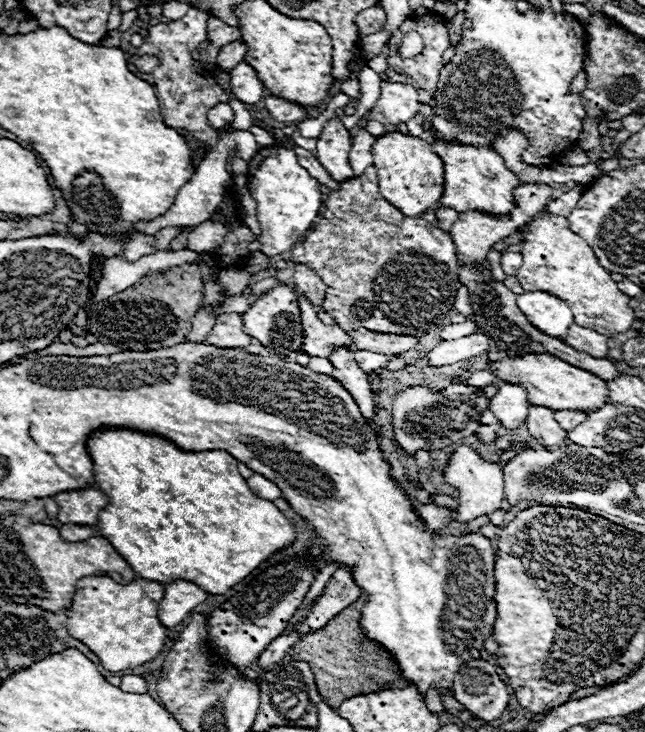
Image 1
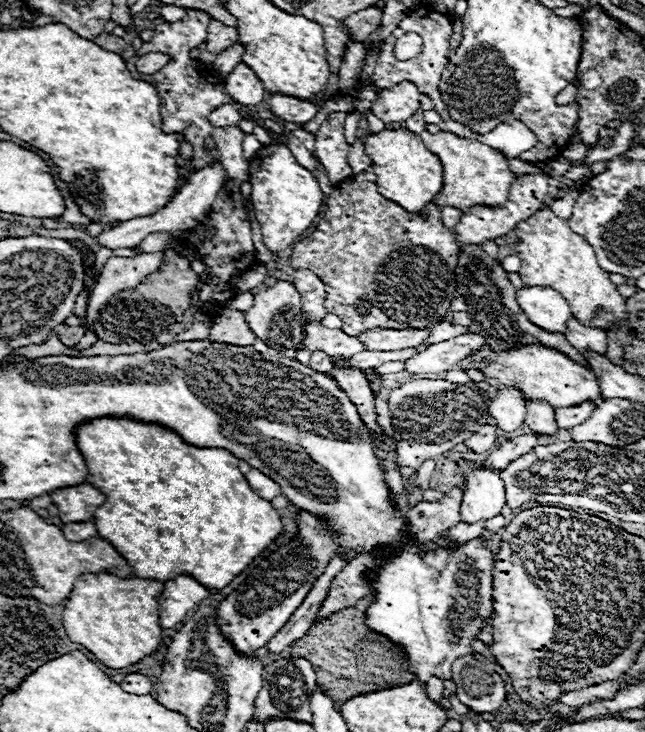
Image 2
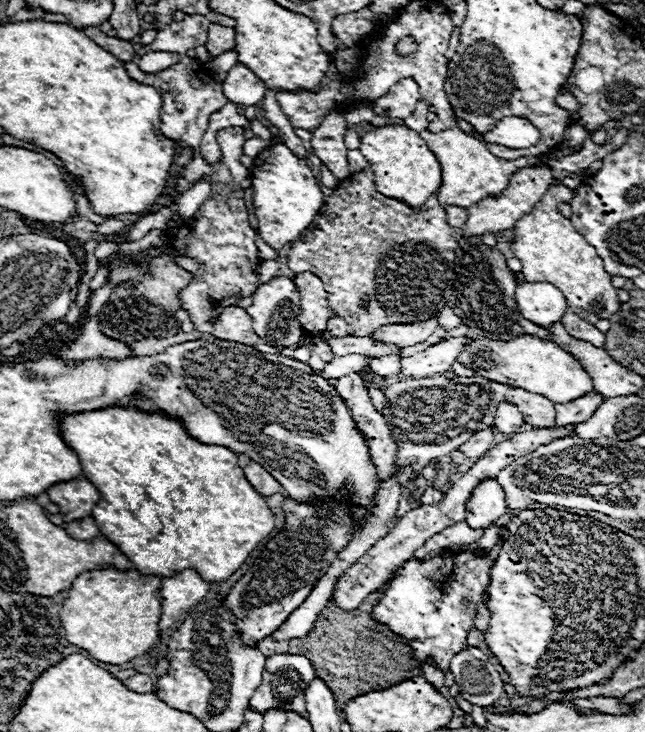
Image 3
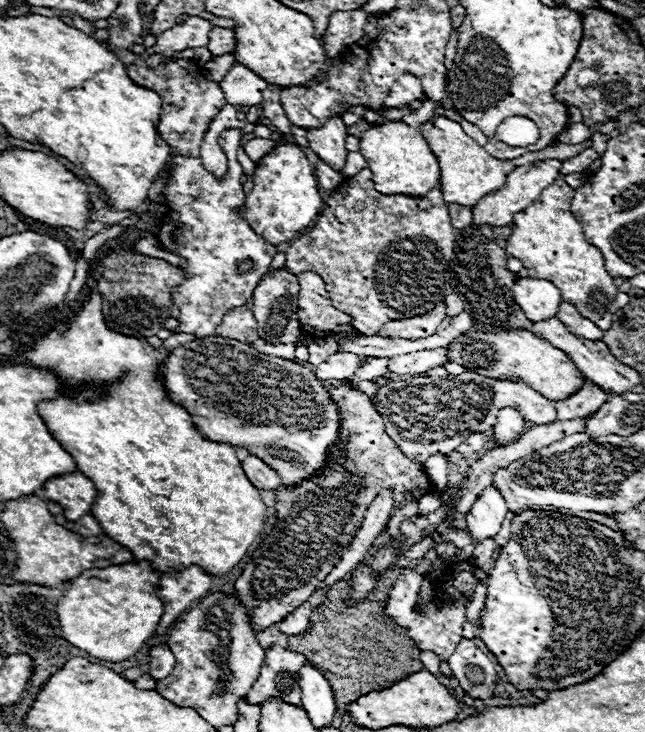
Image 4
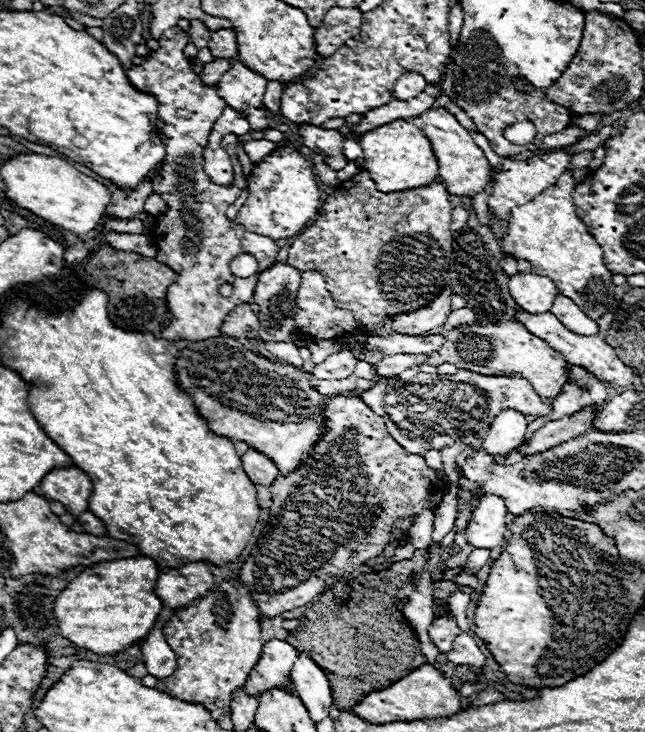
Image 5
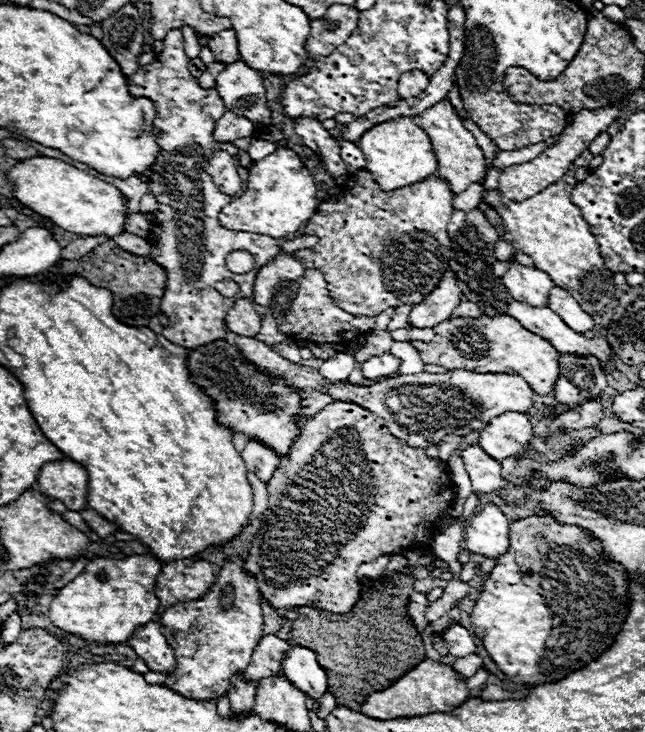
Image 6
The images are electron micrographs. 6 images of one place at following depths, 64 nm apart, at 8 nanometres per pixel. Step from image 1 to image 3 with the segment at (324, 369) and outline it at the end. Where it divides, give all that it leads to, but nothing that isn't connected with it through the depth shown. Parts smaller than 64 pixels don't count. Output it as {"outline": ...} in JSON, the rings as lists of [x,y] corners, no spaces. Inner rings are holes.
{"outline":[[[328,342],[310,344],[310,362],[308,362],[308,366],[318,372],[318,370],[322,370],[322,368],[326,366],[326,362],[332,360],[332,356],[334,356],[334,354],[332,354]]]}

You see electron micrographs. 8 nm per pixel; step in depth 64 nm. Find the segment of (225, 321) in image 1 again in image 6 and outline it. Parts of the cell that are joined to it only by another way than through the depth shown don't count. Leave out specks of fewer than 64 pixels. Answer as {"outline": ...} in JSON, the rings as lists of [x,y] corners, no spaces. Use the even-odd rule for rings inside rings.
{"outline":[[[240,298],[234,302],[232,310],[228,310],[228,318],[226,318],[226,328],[234,334],[240,336],[256,336],[262,320],[260,314],[254,308],[256,304],[250,298]]]}

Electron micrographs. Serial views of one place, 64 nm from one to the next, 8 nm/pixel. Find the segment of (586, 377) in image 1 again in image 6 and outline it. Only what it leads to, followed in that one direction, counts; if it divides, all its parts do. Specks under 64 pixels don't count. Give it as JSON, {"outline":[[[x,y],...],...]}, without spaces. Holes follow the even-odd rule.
{"outline":[[[508,314],[478,316],[478,318],[448,318],[434,326],[436,336],[430,342],[410,340],[410,344],[420,352],[424,364],[452,368],[468,368],[472,372],[504,372],[522,376],[536,394],[548,396],[554,392],[554,384],[560,374],[558,352],[552,344],[538,334],[526,330],[516,318]]]}

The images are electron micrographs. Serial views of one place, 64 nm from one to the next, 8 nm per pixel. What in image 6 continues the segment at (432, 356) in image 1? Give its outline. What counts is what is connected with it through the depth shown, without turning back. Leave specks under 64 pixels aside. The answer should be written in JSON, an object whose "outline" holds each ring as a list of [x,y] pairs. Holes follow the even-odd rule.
{"outline":[[[380,354],[380,356],[372,356],[370,360],[366,360],[362,364],[362,374],[364,378],[376,380],[382,376],[394,376],[400,368],[400,360],[390,356],[390,354]]]}

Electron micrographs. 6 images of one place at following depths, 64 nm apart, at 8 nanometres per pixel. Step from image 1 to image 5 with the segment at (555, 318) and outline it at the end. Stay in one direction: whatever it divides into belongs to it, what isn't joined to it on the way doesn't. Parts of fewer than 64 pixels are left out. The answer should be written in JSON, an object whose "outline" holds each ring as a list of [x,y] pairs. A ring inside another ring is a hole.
{"outline":[[[516,272],[508,276],[508,286],[516,304],[530,314],[550,312],[552,302],[558,294],[558,288],[550,278],[534,272]]]}

